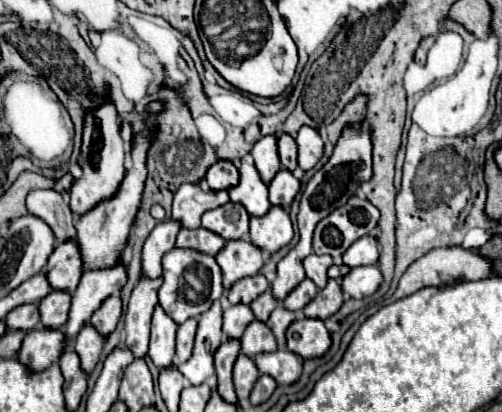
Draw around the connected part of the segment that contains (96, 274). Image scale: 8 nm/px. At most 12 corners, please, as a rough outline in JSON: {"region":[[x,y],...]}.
{"region":[[122,265],[82,273],[72,293],[64,351],[106,297],[126,283]]}

